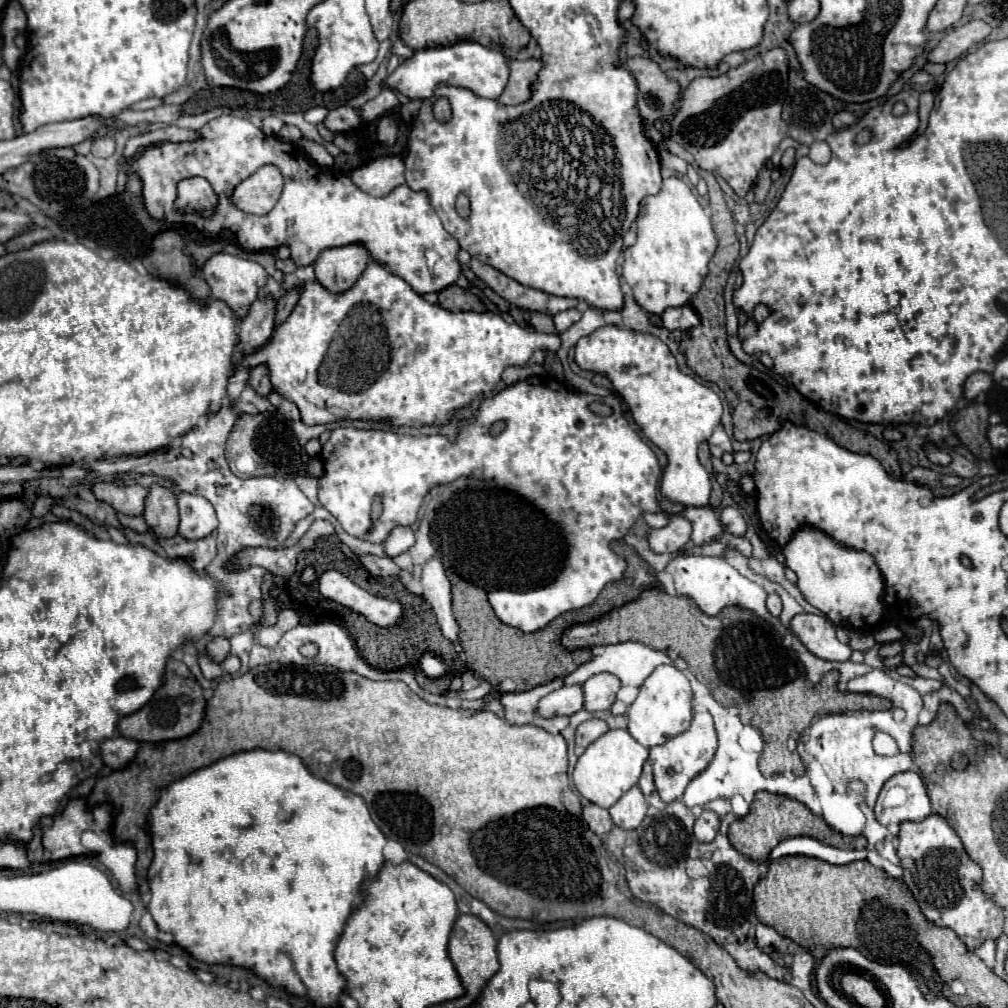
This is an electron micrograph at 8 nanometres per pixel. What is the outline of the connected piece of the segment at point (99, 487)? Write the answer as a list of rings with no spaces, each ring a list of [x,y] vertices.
[[[110,482],[94,484],[92,492],[98,500],[110,504],[116,512],[126,516],[140,516],[144,512],[144,498],[148,496],[144,486],[116,486]]]

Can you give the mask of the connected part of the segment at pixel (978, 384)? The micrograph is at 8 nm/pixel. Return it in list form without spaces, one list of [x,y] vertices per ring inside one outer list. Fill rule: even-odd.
[[[974,372],[966,380],[966,384],[964,384],[964,394],[966,394],[966,398],[972,398],[974,400],[974,398],[978,398],[978,394],[990,390],[992,384],[994,384],[992,374],[988,374],[988,372]]]

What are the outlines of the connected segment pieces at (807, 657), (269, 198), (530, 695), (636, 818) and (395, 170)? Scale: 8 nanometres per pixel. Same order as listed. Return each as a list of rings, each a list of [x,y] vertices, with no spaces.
[[[794,638],[794,642],[792,642],[792,650],[798,654],[800,662],[804,664],[808,682],[820,682],[822,676],[824,676],[828,670],[832,670],[832,662],[820,660],[820,658],[816,658],[814,654],[810,654],[810,652],[802,646],[802,642],[800,642],[798,638]]]
[[[264,164],[254,172],[254,176],[248,176],[232,194],[234,206],[238,206],[244,212],[260,214],[260,210],[272,210],[280,192],[284,186],[284,178],[272,164]]]
[[[554,678],[548,684],[536,686],[532,690],[526,692],[514,692],[514,694],[502,694],[500,702],[504,706],[506,712],[506,720],[510,724],[526,724],[526,704],[532,704],[532,700],[540,700],[542,696],[546,696],[548,692],[552,692],[552,688],[560,688],[564,682],[562,678]]]
[[[634,786],[610,808],[610,818],[618,828],[634,830],[644,820],[646,810],[648,804],[644,800],[644,794],[640,792],[638,786]]]
[[[380,156],[352,170],[350,178],[364,192],[386,196],[396,186],[405,183],[404,162],[399,156]]]

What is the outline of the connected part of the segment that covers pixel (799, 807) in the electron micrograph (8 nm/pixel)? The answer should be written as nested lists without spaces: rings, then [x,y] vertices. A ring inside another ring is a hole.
[[[758,792],[754,796],[754,802],[750,806],[750,812],[744,818],[738,818],[730,824],[728,828],[728,838],[730,844],[742,852],[742,856],[746,856],[748,860],[754,862],[766,862],[770,852],[774,850],[774,846],[786,838],[794,838],[794,836],[810,836],[820,840],[822,844],[828,846],[836,846],[836,848],[844,848],[844,850],[854,850],[858,844],[858,838],[854,836],[844,836],[834,832],[822,816],[814,816],[804,804],[786,798],[786,796],[778,796],[778,794],[770,794],[770,792]]]

